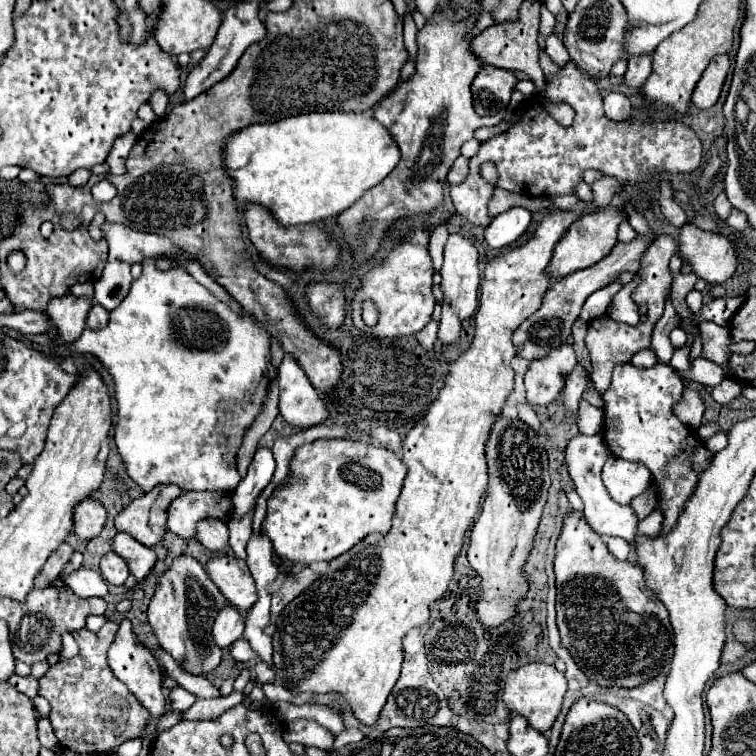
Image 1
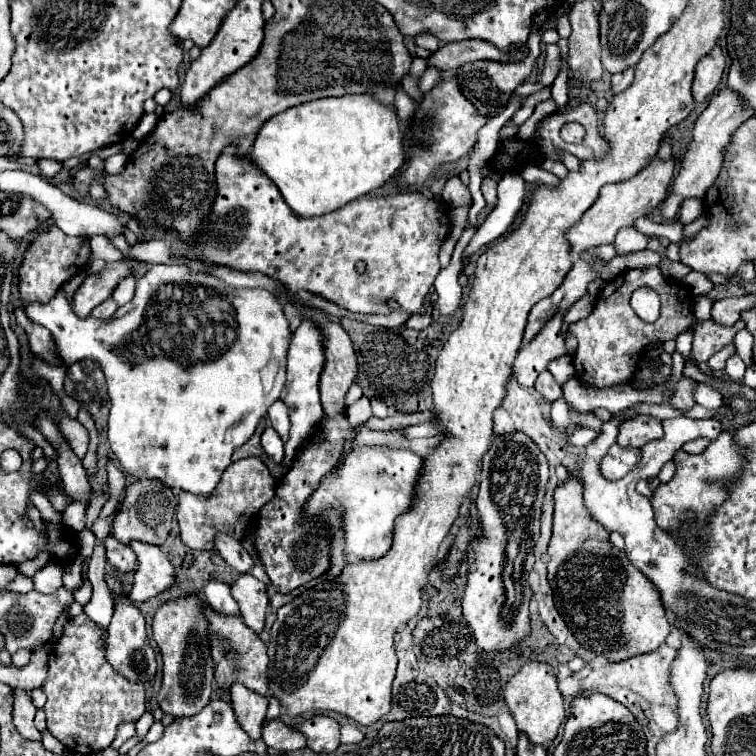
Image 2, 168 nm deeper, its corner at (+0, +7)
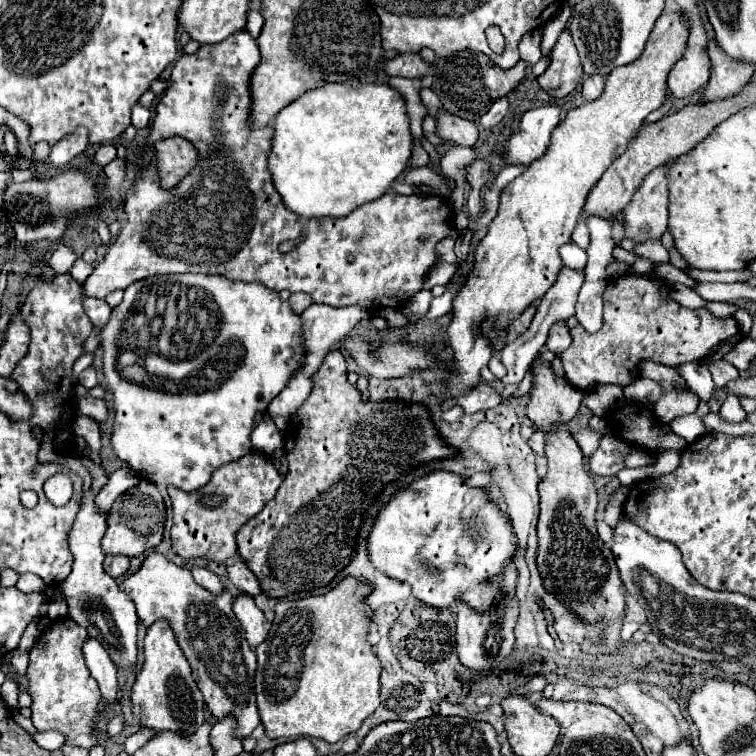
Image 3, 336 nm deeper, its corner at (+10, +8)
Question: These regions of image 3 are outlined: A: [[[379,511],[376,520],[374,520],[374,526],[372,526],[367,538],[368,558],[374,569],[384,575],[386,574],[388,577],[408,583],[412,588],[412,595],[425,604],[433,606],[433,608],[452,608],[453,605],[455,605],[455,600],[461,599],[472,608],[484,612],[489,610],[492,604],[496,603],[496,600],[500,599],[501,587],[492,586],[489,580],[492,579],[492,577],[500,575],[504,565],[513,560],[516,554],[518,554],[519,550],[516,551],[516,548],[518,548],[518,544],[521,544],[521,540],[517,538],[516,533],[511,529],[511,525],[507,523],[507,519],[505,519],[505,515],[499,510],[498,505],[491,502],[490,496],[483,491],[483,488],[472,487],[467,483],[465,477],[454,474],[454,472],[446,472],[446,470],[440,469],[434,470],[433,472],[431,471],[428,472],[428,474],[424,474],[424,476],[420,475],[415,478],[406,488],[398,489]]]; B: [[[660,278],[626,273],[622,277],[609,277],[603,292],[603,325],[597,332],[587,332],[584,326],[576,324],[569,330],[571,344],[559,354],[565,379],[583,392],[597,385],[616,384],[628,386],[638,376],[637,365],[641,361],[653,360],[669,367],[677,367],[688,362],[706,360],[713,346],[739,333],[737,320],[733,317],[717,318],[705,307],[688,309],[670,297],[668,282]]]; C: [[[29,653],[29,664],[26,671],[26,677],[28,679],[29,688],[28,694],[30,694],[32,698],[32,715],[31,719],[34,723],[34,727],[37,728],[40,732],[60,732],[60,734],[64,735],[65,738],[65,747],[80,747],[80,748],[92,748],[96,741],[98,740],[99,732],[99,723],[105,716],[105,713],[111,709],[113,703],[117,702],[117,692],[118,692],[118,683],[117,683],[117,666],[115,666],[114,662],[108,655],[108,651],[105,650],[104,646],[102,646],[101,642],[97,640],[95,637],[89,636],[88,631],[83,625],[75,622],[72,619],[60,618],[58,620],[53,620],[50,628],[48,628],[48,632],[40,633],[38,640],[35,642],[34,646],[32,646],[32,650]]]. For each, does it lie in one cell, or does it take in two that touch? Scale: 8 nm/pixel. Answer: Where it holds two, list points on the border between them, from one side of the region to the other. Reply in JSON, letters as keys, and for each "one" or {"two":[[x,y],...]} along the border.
{"A":"one","B":"one","C":{"two":[[88,635],[82,642],[81,650],[85,664],[99,686],[104,700],[104,713]]}}

